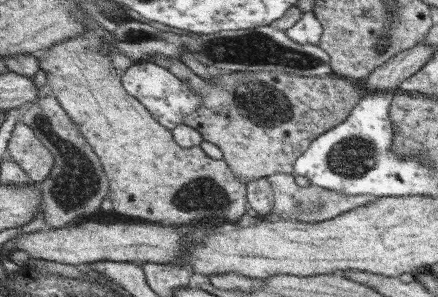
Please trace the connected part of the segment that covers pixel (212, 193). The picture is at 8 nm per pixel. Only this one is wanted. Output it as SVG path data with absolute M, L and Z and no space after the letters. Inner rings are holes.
M87 28L85 34L79 38L71 38L65 42L59 42L47 52L39 54L39 66L47 74L47 92L53 94L53 98L59 102L59 108L67 114L67 118L75 124L75 128L83 134L83 140L91 148L91 152L99 158L103 172L109 180L109 194L113 212L117 216L127 216L133 220L143 220L151 224L171 224L177 228L191 228L195 224L233 224L237 218L245 212L245 182L239 178L231 178L231 170L223 160L211 160L205 156L205 152L199 150L199 146L193 148L179 148L177 142L171 136L171 130L163 128L149 116L149 110L125 94L125 88L121 86L123 72L133 66L133 62L127 56L121 54L101 54L97 52L97 46L111 38L111 32L105 32L103 28Z

